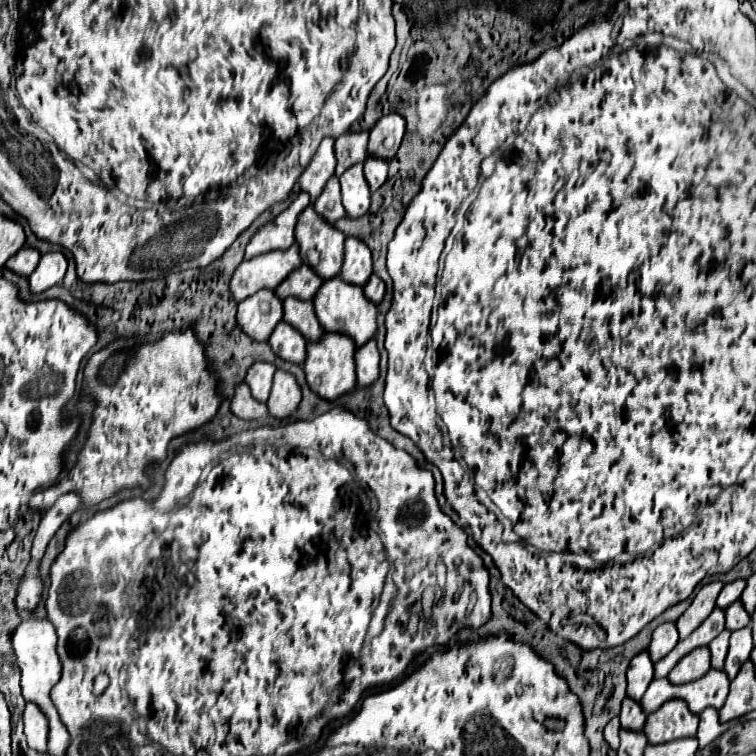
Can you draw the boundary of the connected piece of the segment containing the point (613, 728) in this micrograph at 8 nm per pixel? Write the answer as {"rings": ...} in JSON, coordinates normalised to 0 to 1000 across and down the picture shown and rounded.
{"rings":[[[812,948],[812,951],[807,951],[807,956],[799,962],[799,975],[802,975],[802,980],[804,980],[804,985],[810,988],[810,991],[815,991],[817,988],[817,967],[820,967],[820,951],[817,948]]]}

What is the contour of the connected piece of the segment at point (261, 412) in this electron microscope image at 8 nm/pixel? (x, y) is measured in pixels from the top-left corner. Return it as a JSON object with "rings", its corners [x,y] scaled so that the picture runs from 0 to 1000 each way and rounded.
{"rings":[[[315,507],[312,509],[312,517],[310,517],[310,525],[304,530],[304,541],[310,549],[315,549],[317,554],[344,554],[354,546],[352,536],[339,530],[333,522],[331,522],[331,512],[325,507]]]}

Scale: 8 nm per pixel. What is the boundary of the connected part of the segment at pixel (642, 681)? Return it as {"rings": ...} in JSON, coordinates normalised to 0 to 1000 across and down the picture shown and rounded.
{"rings":[[[849,861],[833,874],[831,882],[831,922],[847,927],[862,898],[865,898],[865,877],[860,872],[860,864]]]}

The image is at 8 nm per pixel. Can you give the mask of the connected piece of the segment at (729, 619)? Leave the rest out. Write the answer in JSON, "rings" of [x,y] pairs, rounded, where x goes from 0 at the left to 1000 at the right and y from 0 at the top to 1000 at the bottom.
{"rings":[[[971,795],[963,806],[960,806],[960,832],[974,835],[981,832],[984,827],[992,824],[992,813],[987,811],[984,800],[979,795]]]}

